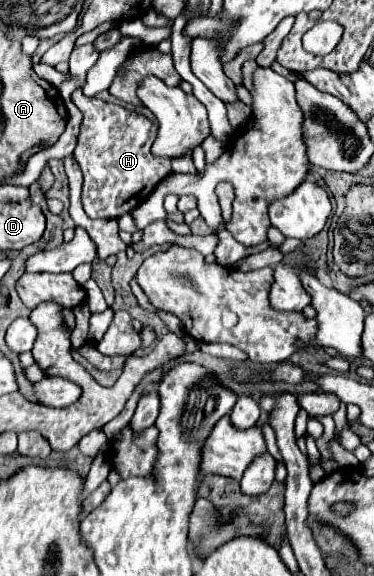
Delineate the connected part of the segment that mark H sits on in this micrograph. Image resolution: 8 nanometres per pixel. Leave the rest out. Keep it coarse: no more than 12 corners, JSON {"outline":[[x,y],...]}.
{"outline":[[74,94],[74,158],[90,218],[136,210],[192,152],[160,158],[156,126]]}

